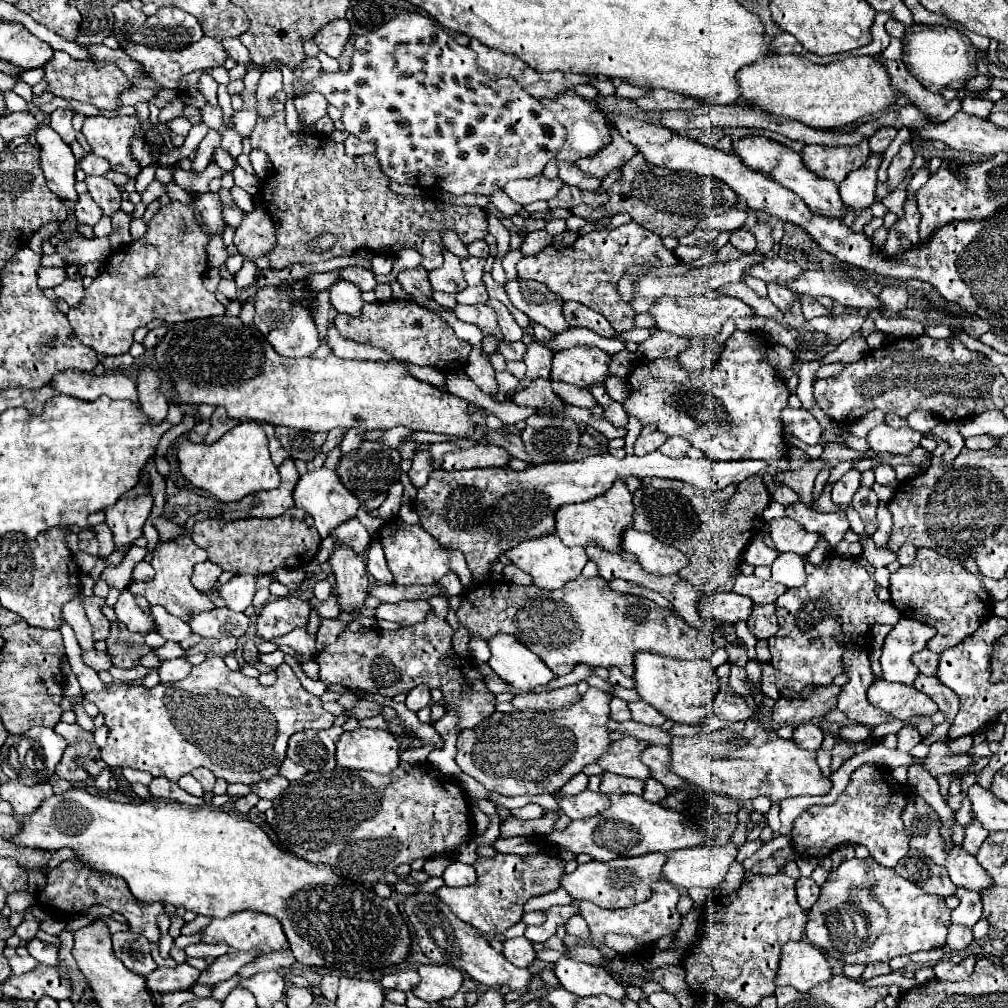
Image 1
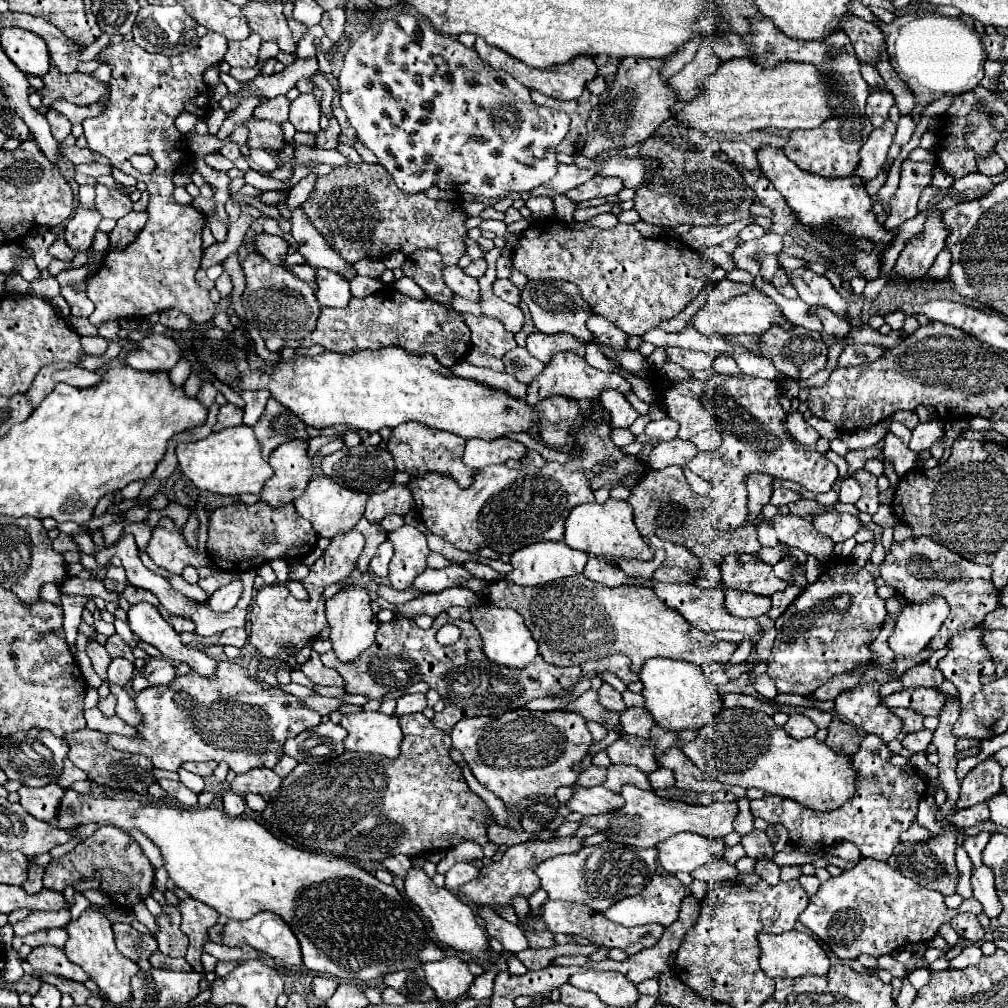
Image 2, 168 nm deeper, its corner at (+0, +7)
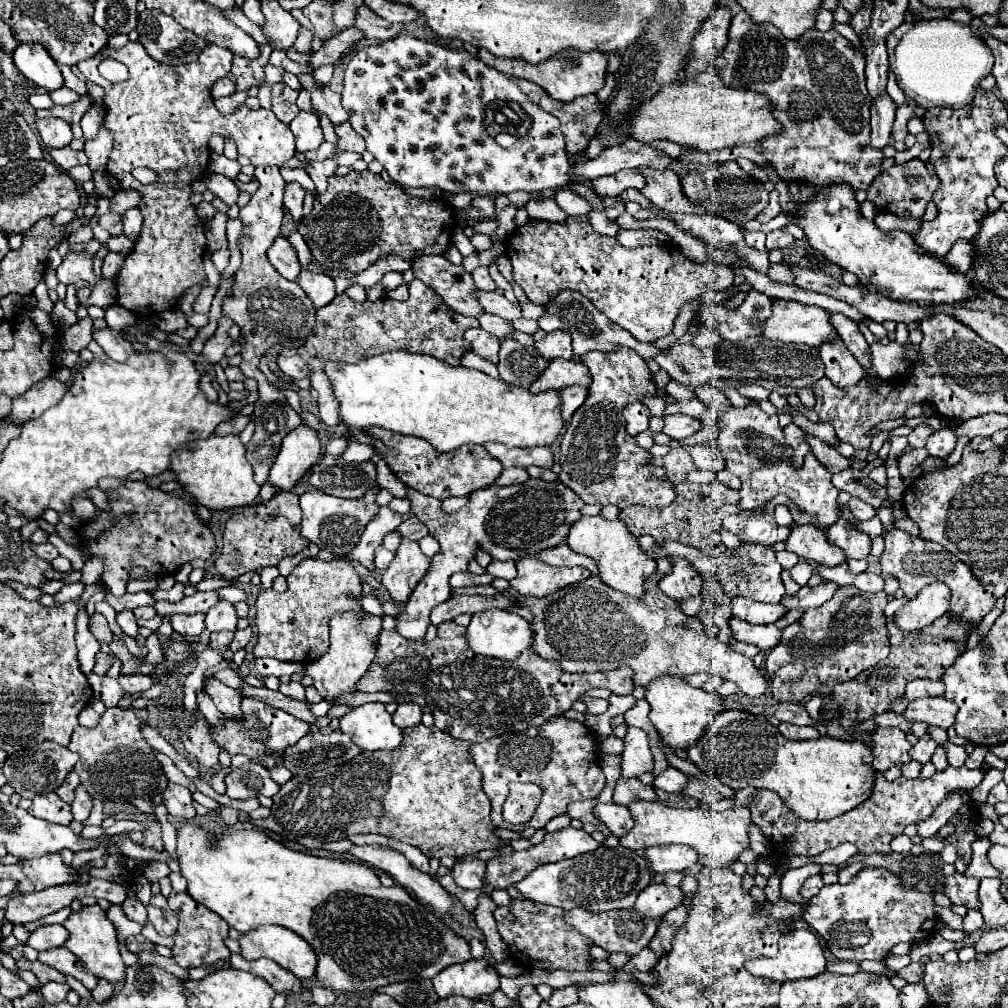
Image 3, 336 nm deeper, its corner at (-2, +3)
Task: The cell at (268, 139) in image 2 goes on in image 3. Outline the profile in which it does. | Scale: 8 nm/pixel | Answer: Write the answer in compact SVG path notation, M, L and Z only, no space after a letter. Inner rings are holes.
M127 42L123 48L105 46L97 56L77 64L85 78L105 88L107 114L103 126L113 134L107 172L119 180L121 190L137 190L141 194L141 234L115 280L119 304L135 314L159 314L169 310L187 288L205 278L205 230L189 198L193 194L191 186L201 180L207 170L211 134L231 138L239 154L247 156L253 166L281 166L295 154L293 132L287 124L277 120L271 110L241 106L233 114L221 114L215 108L211 88L219 78L227 76L231 60L233 54L229 50L207 44L195 62L167 66L153 60L141 42ZM105 58L123 62L131 74L129 80L111 84L101 78L97 66ZM137 166L151 168L159 180L141 184L131 174Z

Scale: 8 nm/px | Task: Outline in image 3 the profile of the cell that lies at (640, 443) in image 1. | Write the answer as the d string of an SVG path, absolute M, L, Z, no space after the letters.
M671 414L665 418L663 434L671 436L675 440L683 440L687 436L693 436L699 428L701 428L701 422L697 418L691 418L685 414Z

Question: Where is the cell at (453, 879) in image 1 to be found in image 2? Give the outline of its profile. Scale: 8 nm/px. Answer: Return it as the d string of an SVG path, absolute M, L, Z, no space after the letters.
M457 862L451 870L445 872L445 886L449 890L455 890L457 886L473 880L479 874L479 868L471 862Z

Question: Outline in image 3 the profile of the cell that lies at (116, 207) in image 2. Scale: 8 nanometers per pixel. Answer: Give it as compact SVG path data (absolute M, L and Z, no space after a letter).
M107 212L99 218L99 226L105 228L111 236L119 236L123 234L123 224L121 224L121 216L119 214L113 214L113 212Z

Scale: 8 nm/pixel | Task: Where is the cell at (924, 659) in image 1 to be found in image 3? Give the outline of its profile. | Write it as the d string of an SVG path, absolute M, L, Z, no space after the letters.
M913 680L907 684L905 698L913 702L925 696L943 696L943 692L945 692L945 686L941 680Z

